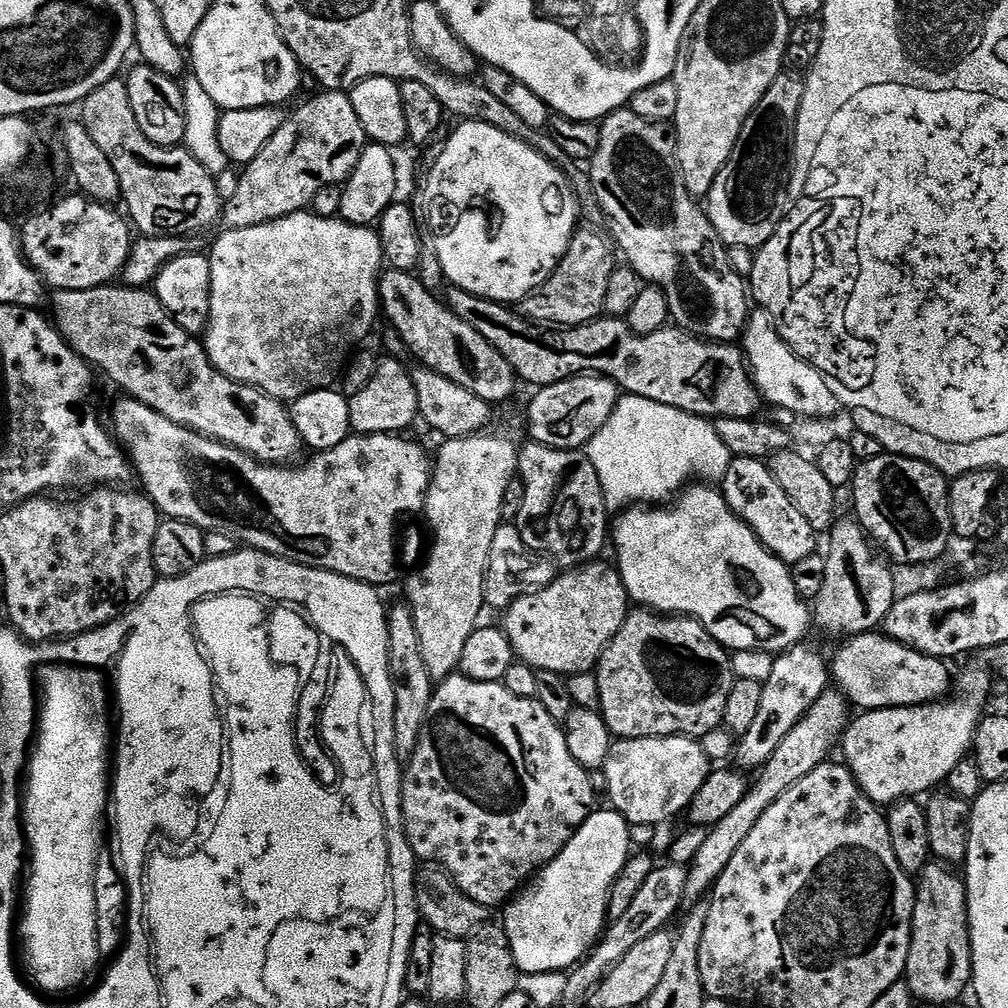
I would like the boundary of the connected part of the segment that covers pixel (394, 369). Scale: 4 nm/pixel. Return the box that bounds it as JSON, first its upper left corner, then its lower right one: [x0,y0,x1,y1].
[348,358,418,436]

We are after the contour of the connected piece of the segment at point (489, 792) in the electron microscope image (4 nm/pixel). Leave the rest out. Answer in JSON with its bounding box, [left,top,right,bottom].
[400,674,597,909]

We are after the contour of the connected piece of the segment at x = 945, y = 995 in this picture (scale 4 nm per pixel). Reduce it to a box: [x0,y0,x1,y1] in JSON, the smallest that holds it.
[906,862,972,1004]

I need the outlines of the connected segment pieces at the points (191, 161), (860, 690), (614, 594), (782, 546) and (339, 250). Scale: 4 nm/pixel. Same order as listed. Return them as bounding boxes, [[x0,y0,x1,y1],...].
[[78,79,222,237],[830,631,954,709],[502,562,630,677],[722,458,818,565],[202,210,386,402]]

